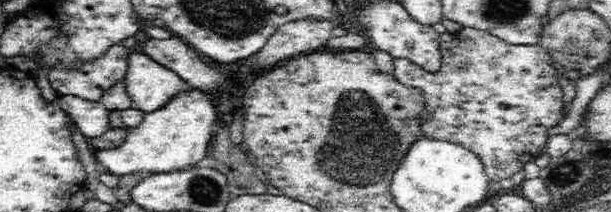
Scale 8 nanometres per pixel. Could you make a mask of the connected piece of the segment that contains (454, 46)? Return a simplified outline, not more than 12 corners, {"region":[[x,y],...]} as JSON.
{"region":[[464,27],[419,88],[426,138],[520,172],[564,118],[562,69],[540,44]]}

